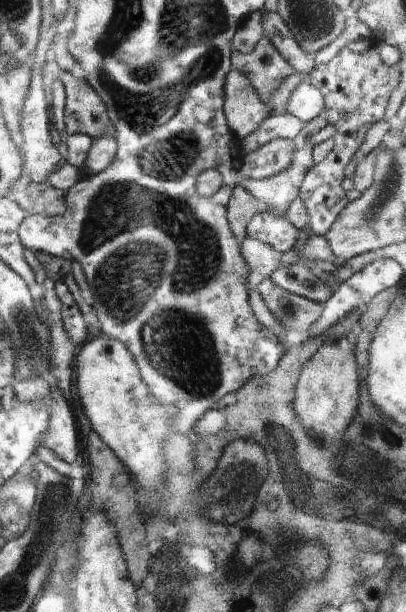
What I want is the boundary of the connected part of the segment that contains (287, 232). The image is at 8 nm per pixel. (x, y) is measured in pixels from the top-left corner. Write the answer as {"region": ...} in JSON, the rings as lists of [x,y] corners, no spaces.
{"region":[[[258,212],[247,225],[248,239],[270,244],[283,255],[283,263],[296,263],[297,256],[293,247],[301,235],[301,231],[284,216]]]}

